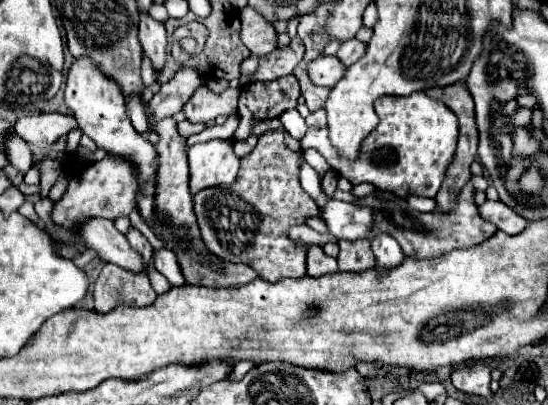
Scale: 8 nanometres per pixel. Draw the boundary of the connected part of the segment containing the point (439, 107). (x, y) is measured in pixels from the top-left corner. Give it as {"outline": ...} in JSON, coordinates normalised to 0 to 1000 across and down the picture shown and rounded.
{"outline":[[[757,225],[746,240],[695,240],[684,249],[684,279],[692,284],[692,309],[662,348],[659,383],[648,402],[615,388],[600,353],[597,319],[564,319],[549,343],[549,363],[578,368],[597,402],[644,457],[677,452],[735,491],[746,481],[794,486],[808,447],[808,422],[823,402],[834,358],[838,304],[830,299],[830,279],[805,249],[779,240],[772,225]]]}

